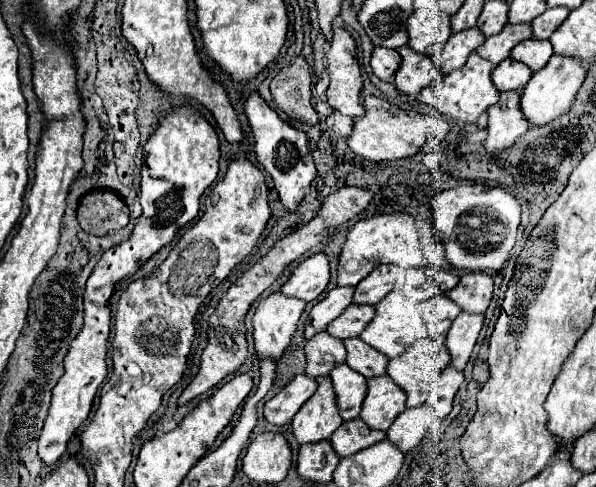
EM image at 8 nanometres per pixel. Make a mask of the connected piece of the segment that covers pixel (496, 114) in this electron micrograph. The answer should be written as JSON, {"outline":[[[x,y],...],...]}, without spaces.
{"outline":[[[502,91],[498,103],[488,109],[488,137],[484,147],[490,153],[504,151],[512,147],[528,127],[524,113],[520,113],[520,91]]]}

